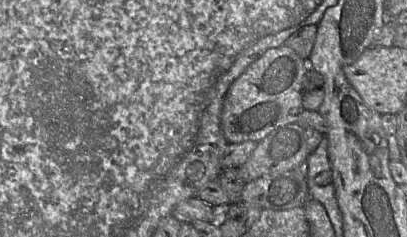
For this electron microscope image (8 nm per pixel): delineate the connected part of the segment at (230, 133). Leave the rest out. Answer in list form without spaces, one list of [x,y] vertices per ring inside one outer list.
[[[286,44],[267,50],[253,62],[231,85],[223,104],[221,128],[228,143],[260,141],[279,127],[299,122],[304,111],[303,83],[310,70],[308,60],[298,56]]]

